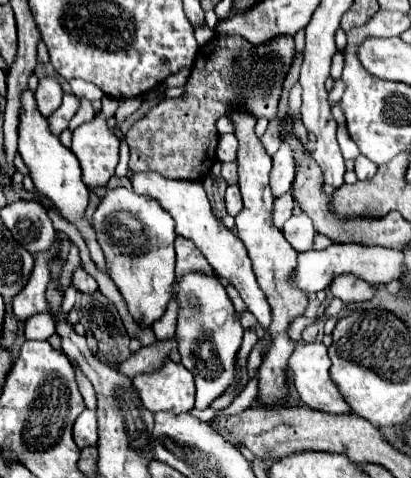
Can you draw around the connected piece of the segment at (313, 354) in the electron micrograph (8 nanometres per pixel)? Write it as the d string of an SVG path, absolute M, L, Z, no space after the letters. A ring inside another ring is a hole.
M295 343L295 353L289 357L289 375L293 377L293 383L301 395L301 401L309 405L311 409L321 409L323 413L353 413L347 405L347 401L341 397L341 391L337 389L335 381L329 377L331 361L327 357L327 347L323 343Z

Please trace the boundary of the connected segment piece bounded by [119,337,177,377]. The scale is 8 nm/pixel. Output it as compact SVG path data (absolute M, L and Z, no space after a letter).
M175 337L171 341L157 341L155 345L141 347L141 351L137 351L135 355L131 355L127 361L121 363L119 371L127 377L135 377L139 373L151 373L157 367L161 367L161 363L169 357L171 349L177 349Z

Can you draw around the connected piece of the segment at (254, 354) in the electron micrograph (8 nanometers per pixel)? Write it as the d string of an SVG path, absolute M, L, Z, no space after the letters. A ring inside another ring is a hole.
M257 343L257 345L251 349L249 357L247 357L247 377L249 377L249 381L255 377L255 372L260 367L262 361L263 351L261 351L261 343Z

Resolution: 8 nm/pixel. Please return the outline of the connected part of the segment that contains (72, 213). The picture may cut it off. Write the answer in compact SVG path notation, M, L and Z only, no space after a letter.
M29 89L25 93L21 93L21 119L19 119L17 133L19 133L19 155L23 157L23 163L29 169L29 177L33 179L35 187L43 195L47 195L55 203L55 207L61 211L61 215L65 219L69 219L81 231L81 235L87 241L87 247L91 251L93 261L97 263L97 267L101 267L103 271L107 271L105 269L103 251L101 251L101 247L97 245L97 239L95 239L95 231L93 231L93 227L83 217L87 201L89 201L89 189L85 187L85 183L81 179L79 161L77 161L77 157L67 147L61 145L59 137L49 131L49 123L39 113L35 97L33 97L33 91L29 91Z

